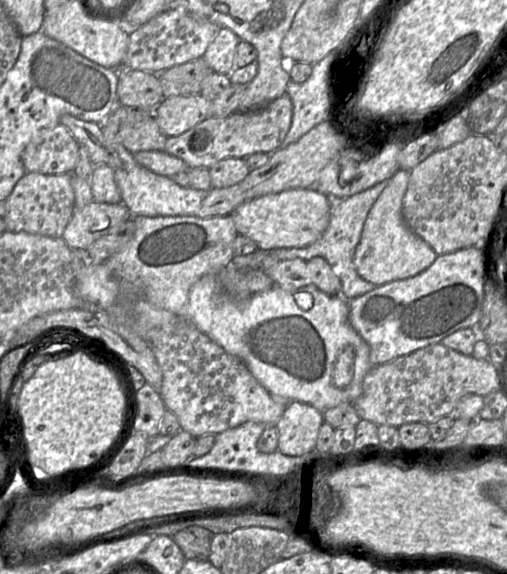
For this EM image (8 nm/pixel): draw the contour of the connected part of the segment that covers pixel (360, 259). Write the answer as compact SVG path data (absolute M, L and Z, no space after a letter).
M399 169L388 180L367 215L356 247L353 262L357 273L375 286L416 276L429 268L437 258L434 250L407 226L403 218L402 203L409 176L410 171Z

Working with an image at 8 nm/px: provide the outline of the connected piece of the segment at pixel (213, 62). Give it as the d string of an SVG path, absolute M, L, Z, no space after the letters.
M221 27L202 58L214 72L229 75L235 68L235 54L239 41L239 37L231 29Z

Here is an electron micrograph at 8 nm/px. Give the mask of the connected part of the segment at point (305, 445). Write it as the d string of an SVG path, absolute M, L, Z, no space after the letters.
M290 402L275 427L278 451L286 456L308 455L315 451L323 412L302 402Z

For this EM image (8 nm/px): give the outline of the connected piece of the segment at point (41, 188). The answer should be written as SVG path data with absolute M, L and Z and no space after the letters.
M26 172L5 200L5 230L61 238L75 209L71 174Z

